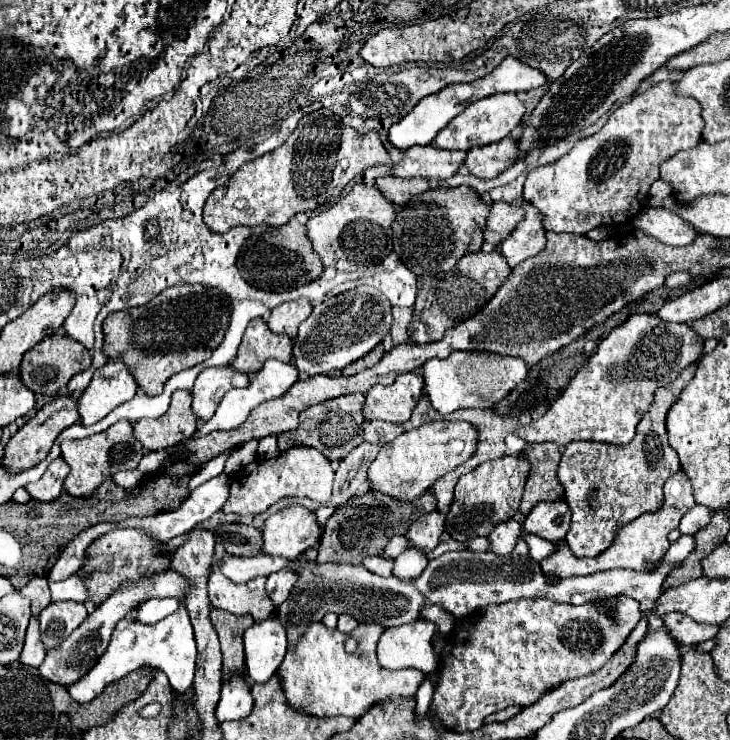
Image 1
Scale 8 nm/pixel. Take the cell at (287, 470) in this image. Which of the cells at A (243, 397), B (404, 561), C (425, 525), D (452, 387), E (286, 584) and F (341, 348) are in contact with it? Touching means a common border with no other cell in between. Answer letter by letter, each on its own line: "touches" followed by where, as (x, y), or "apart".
A: apart
B: apart
C: apart
D: apart
E: apart
F: apart

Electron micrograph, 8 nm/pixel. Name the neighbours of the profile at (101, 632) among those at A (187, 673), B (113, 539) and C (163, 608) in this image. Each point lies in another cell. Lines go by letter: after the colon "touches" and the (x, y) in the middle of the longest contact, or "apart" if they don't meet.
A: touches (102, 654)
B: touches (133, 581)
C: touches (169, 596)

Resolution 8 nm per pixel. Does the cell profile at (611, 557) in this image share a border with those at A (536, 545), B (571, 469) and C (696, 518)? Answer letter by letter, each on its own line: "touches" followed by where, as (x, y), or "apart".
A: touches (549, 555)
B: touches (622, 526)
C: touches (684, 514)

